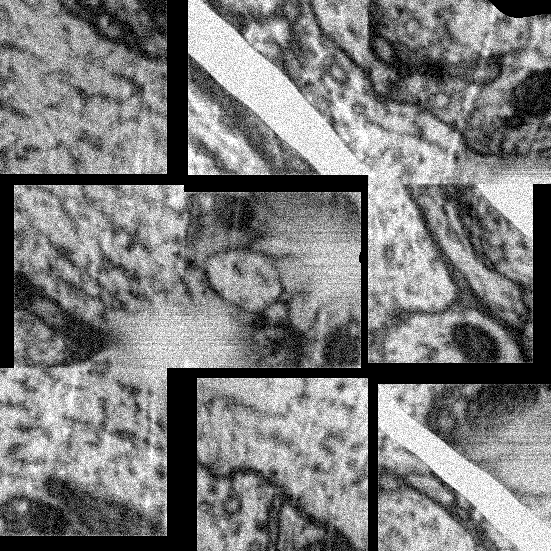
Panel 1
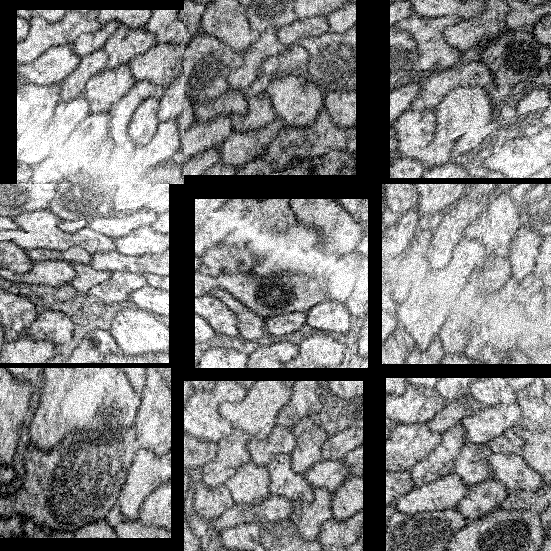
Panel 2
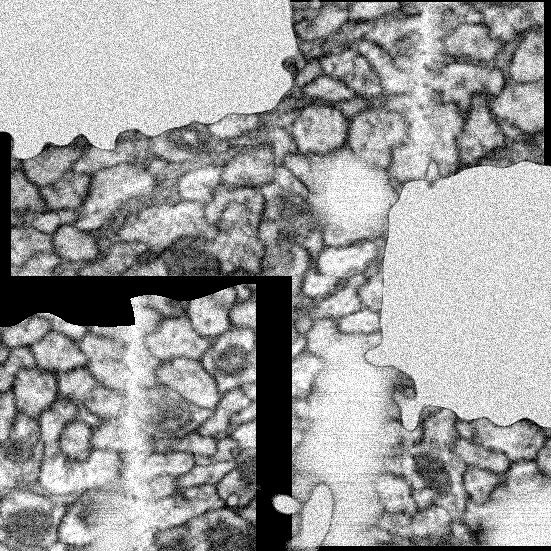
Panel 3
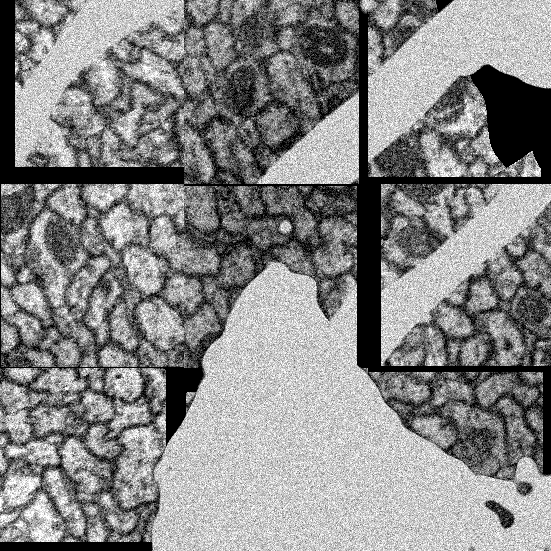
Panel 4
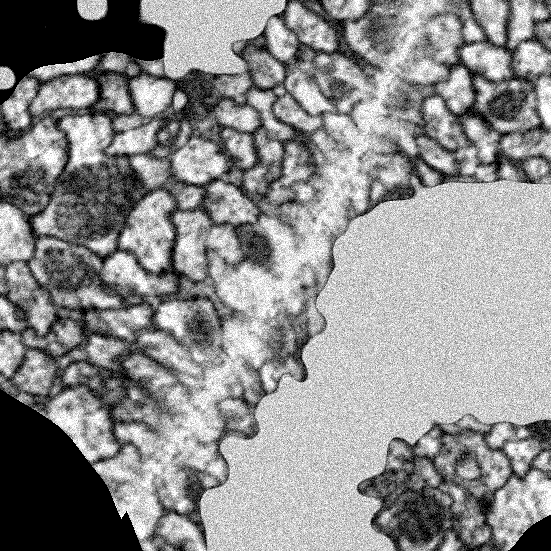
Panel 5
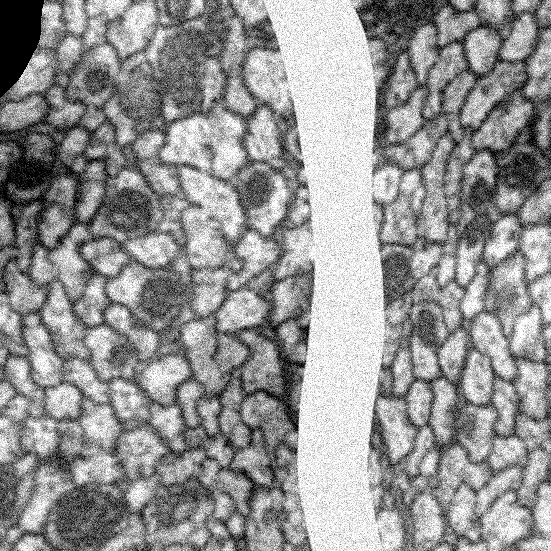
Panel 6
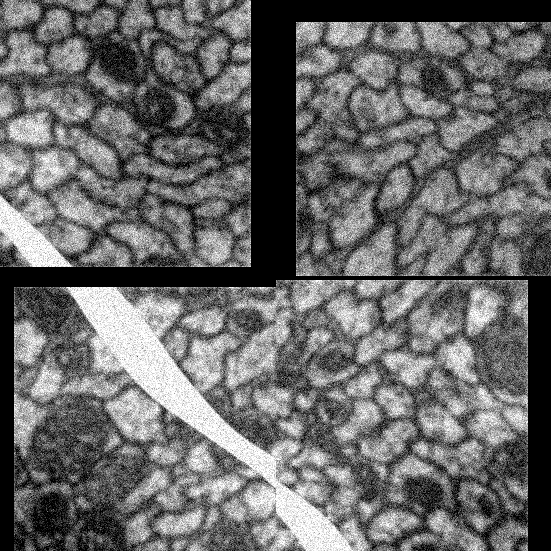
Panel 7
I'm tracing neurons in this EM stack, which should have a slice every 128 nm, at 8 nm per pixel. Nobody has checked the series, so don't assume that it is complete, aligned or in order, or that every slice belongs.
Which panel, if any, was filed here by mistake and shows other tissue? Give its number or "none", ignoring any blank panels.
1

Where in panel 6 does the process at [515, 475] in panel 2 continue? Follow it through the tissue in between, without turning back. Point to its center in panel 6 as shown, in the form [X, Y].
[38, 437]

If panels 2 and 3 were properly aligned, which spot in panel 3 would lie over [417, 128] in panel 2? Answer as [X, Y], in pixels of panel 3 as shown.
[80, 192]

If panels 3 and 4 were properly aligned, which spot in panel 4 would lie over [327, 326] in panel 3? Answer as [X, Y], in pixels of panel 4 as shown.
[324, 257]

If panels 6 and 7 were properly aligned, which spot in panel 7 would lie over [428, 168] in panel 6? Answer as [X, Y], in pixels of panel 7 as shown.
[190, 211]

